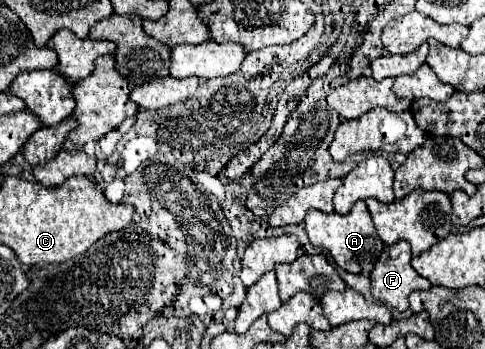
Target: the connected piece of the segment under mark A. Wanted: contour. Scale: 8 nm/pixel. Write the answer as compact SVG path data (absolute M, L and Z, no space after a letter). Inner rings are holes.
M358 201L348 215L338 215L338 213L324 213L318 209L308 211L304 219L304 229L310 237L310 243L314 247L326 249L332 259L348 273L358 273L358 275L370 275L374 263L380 259L380 253L384 249L384 243L380 241L374 223L370 219L368 207L364 201Z

